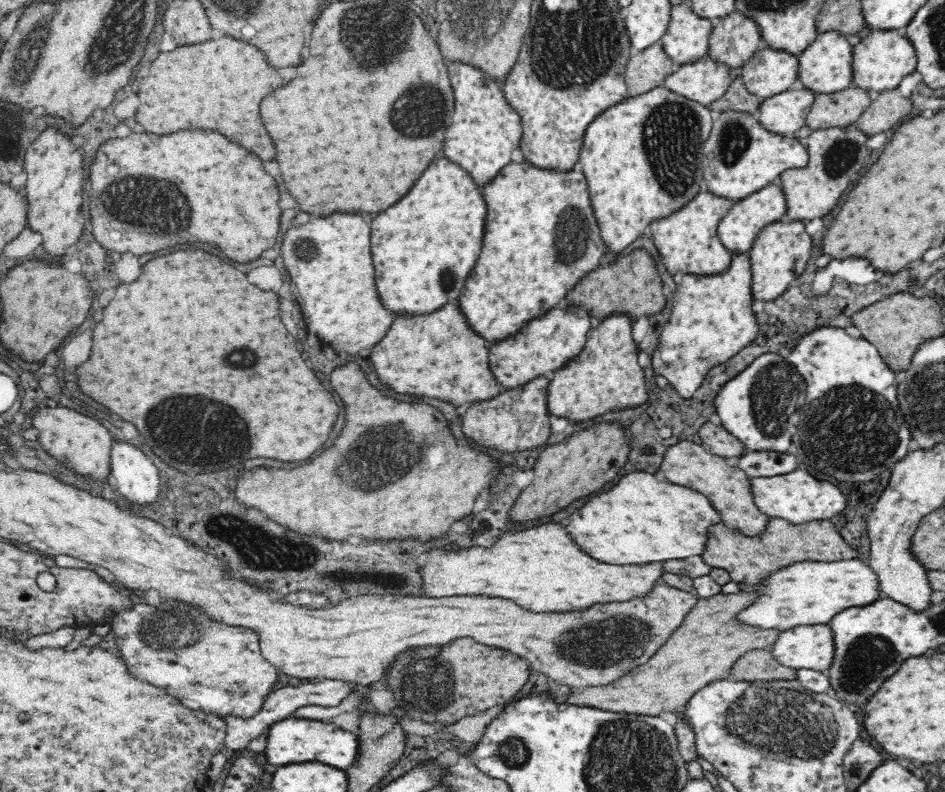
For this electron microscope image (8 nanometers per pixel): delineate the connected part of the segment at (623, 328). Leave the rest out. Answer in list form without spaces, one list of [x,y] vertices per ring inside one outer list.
[[[620,310],[610,312],[599,320],[598,326],[588,334],[580,352],[549,374],[549,411],[571,421],[592,419],[610,408],[625,409],[638,406],[646,400],[648,385],[644,379],[644,370],[638,363],[640,349],[633,337],[631,315]]]

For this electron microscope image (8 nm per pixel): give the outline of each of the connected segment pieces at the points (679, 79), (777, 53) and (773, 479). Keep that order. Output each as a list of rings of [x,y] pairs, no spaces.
[[[707,54],[677,67],[662,84],[688,99],[709,105],[719,100],[730,84],[730,67]]]
[[[763,45],[742,67],[748,91],[768,99],[798,84],[799,56]]]
[[[800,469],[780,476],[752,476],[748,478],[752,502],[760,512],[769,518],[782,518],[795,524],[810,520],[829,520],[834,514],[844,510],[846,498],[840,494],[840,490],[836,486],[836,484],[826,482],[824,478],[812,478],[808,474],[808,470]]]

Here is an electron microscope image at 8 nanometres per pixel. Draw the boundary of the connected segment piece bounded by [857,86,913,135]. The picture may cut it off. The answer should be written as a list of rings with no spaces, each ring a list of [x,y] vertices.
[[[899,87],[896,89],[885,89],[878,91],[880,96],[870,102],[864,112],[859,116],[857,124],[863,128],[867,134],[874,135],[882,130],[892,128],[900,118],[910,114],[912,110],[912,95],[904,96]]]

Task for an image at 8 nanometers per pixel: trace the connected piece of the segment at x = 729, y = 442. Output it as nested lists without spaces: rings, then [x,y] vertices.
[[[711,421],[702,426],[700,439],[707,449],[724,458],[734,458],[744,454],[745,444],[722,425],[716,426]]]

